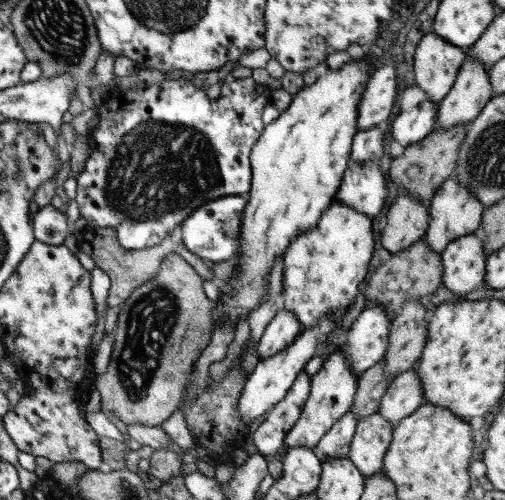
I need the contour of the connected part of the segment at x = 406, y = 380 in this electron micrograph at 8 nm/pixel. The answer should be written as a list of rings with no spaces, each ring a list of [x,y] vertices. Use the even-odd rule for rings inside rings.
[[[413,366],[390,380],[378,403],[377,413],[395,427],[398,421],[412,414],[424,403],[421,382]]]

